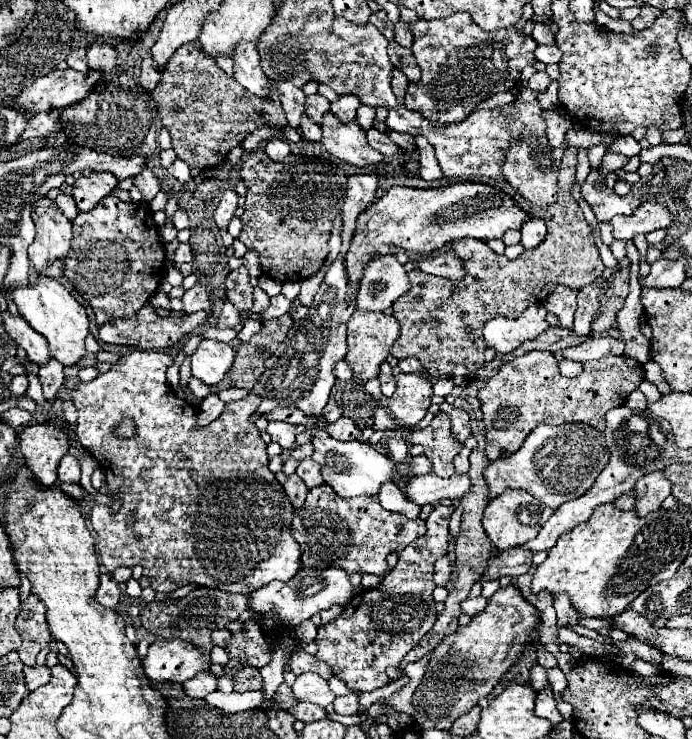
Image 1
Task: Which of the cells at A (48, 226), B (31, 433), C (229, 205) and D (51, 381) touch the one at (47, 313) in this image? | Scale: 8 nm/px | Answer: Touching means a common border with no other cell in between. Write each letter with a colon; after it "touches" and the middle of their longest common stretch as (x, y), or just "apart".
A: touches (46, 274)
B: apart
C: apart
D: touches (59, 362)

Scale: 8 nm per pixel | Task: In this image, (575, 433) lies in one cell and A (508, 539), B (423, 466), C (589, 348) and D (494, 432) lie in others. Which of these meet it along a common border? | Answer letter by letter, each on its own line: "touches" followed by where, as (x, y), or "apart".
A: touches (529, 494)
B: apart
C: apart
D: touches (551, 424)

